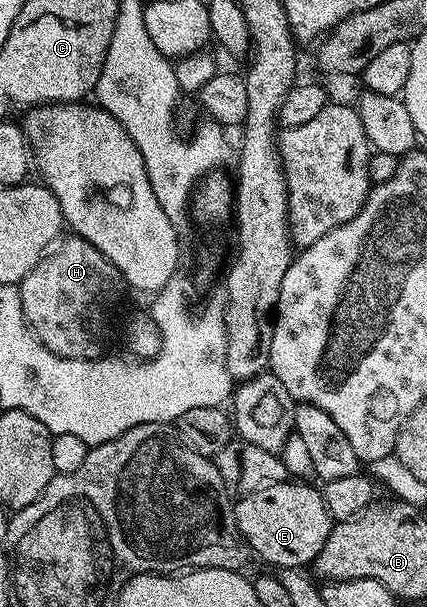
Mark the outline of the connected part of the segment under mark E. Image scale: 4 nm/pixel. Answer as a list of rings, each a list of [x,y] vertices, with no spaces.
[[[287,481],[268,485],[237,500],[234,516],[240,533],[251,552],[271,563],[271,568],[305,568],[313,564],[314,558],[324,549],[324,541],[328,541],[335,520],[330,518],[321,490],[310,486],[314,485],[306,481]]]

